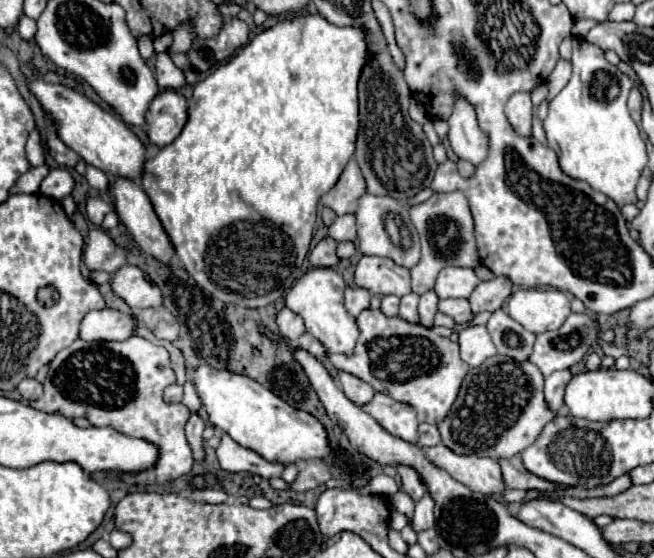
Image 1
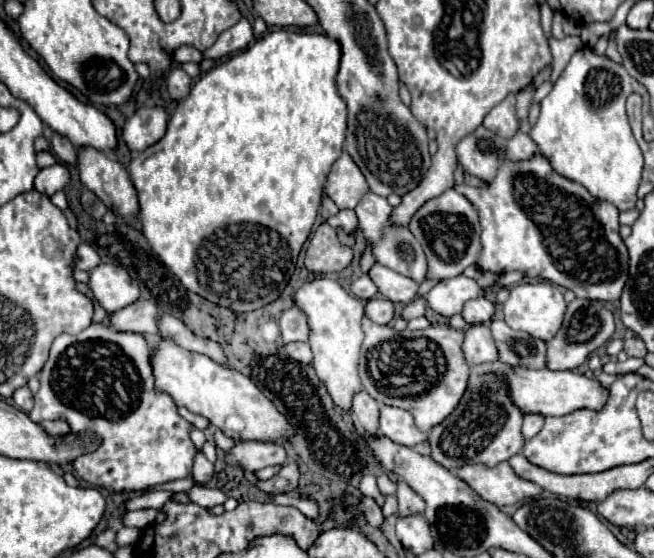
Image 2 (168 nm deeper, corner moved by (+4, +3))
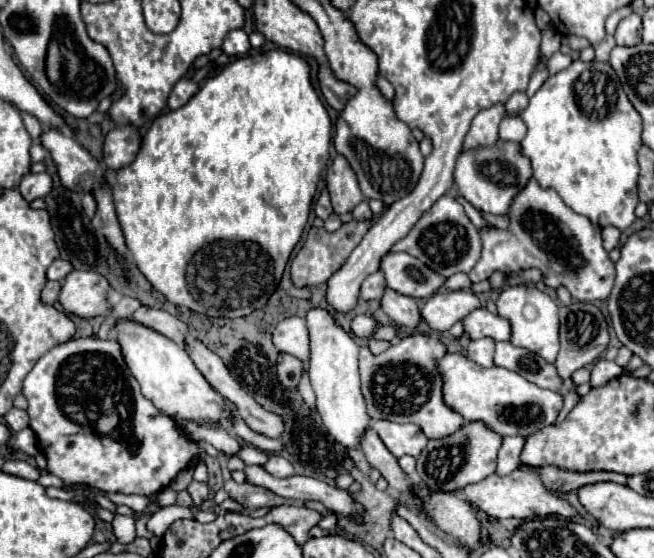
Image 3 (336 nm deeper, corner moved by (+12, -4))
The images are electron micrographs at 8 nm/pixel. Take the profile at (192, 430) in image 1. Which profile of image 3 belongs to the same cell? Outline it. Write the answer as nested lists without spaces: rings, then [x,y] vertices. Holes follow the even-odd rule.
[[[192,480],[188,486],[188,494],[192,496],[194,504],[202,504],[208,498],[208,484],[206,482],[196,482]]]

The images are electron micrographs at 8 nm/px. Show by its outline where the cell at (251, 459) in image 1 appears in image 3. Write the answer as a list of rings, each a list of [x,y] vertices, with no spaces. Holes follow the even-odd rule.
[[[268,452],[268,462],[266,462],[262,468],[264,468],[268,474],[276,476],[276,478],[294,476],[292,464],[290,464],[284,456],[280,456],[280,454],[276,454],[276,452]]]

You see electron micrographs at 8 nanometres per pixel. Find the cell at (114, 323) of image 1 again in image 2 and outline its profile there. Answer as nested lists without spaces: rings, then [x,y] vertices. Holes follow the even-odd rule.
[[[138,299],[132,305],[108,315],[104,321],[116,331],[132,331],[132,333],[158,333],[156,317],[158,317],[158,307],[146,299]]]

